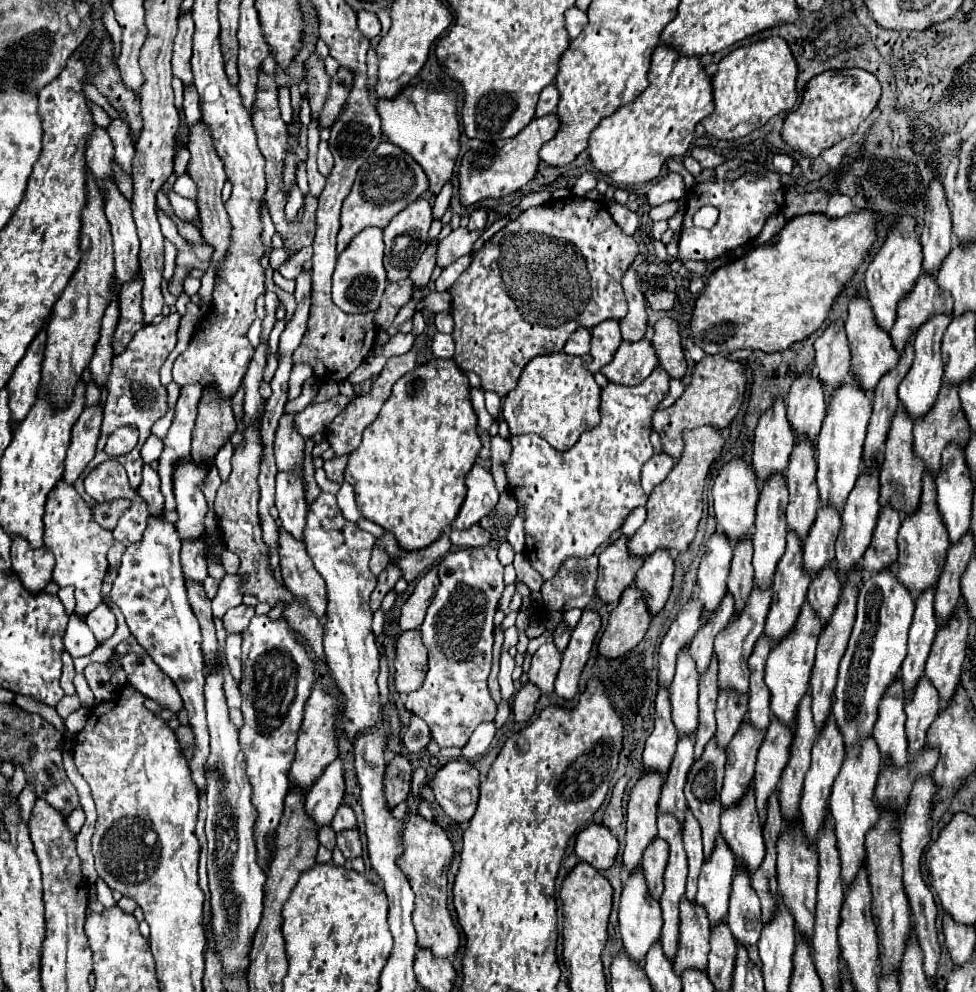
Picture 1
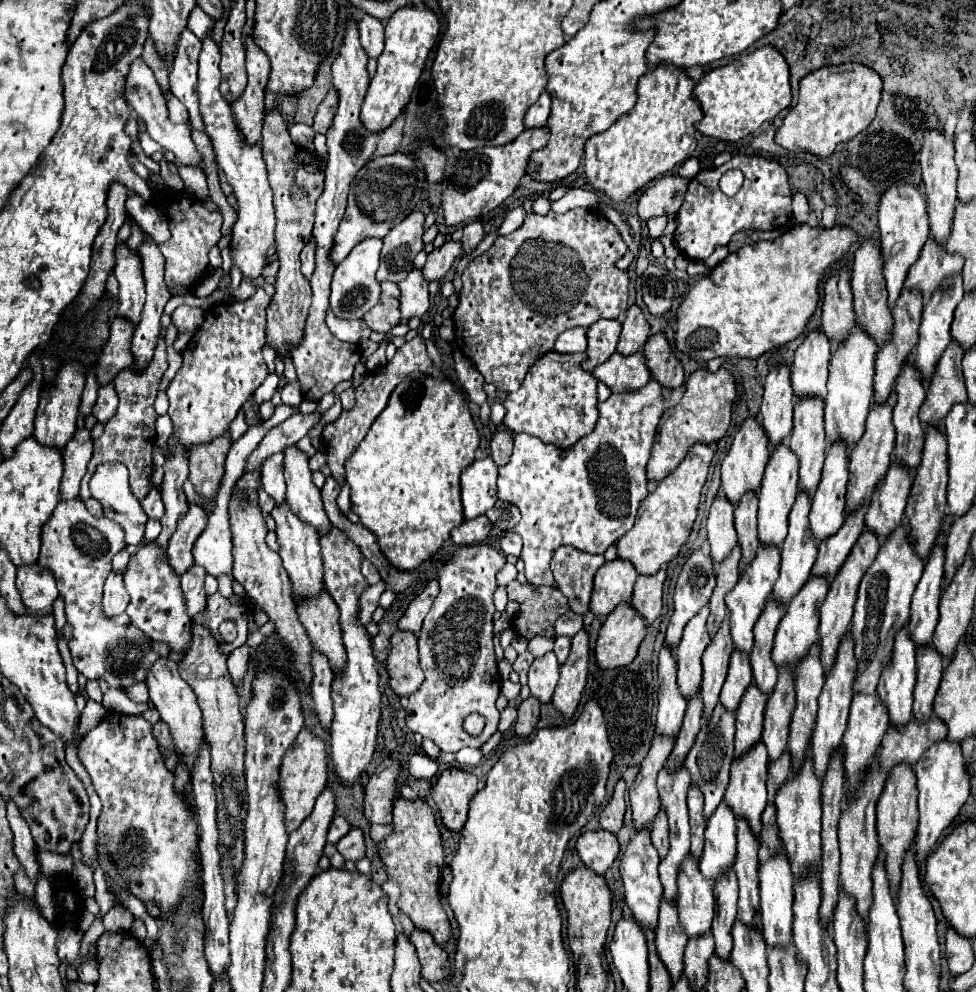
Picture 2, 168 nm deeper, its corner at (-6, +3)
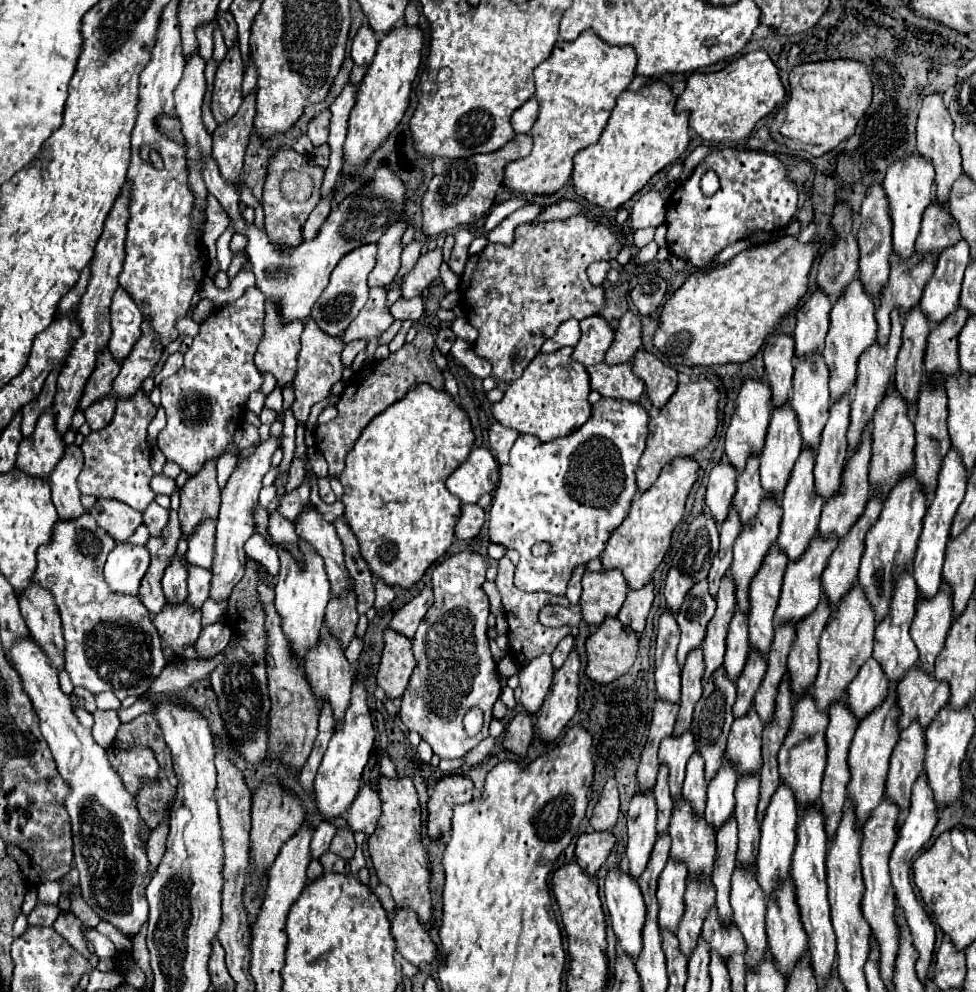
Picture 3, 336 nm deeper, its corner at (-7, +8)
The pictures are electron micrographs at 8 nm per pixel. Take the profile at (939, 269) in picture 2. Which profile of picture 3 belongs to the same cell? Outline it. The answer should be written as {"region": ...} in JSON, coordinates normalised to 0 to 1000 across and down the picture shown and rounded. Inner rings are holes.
{"region":[[[959,203],[951,207],[951,213],[947,213],[943,237],[939,241],[939,253],[941,255],[963,255],[967,249],[973,249],[984,243],[984,233],[980,229],[980,223],[971,217],[969,209],[963,209]]]}

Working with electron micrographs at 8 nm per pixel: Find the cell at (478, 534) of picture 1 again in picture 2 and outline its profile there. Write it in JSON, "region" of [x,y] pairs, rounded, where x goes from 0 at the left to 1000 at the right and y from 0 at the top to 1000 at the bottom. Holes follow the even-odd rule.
{"region":[[[489,520],[485,524],[474,524],[472,530],[468,530],[462,536],[462,542],[466,548],[472,550],[481,550],[481,548],[489,548],[489,546],[497,546],[501,542],[503,536],[503,526],[499,520]]]}

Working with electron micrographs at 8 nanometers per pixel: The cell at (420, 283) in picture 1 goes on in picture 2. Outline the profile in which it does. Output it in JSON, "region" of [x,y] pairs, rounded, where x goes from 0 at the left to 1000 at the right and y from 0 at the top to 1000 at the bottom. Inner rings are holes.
{"region":[[[421,272],[419,278],[409,284],[411,292],[411,321],[419,323],[423,319],[433,319],[440,310],[440,284],[433,282],[433,272]]]}

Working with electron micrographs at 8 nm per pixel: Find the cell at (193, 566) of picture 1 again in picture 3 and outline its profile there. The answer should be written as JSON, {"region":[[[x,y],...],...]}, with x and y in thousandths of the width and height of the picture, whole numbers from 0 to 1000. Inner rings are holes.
{"region":[[[170,610],[166,618],[158,622],[158,630],[166,644],[166,650],[178,660],[186,660],[189,652],[199,648],[207,636],[205,616],[186,610]]]}

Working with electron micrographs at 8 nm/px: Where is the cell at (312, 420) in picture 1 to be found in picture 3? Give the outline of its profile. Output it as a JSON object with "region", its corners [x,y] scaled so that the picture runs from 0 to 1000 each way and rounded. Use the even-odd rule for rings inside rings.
{"region":[[[277,441],[273,447],[268,447],[254,463],[250,463],[240,477],[236,479],[232,491],[227,493],[227,509],[225,509],[225,521],[221,529],[221,547],[219,547],[219,568],[215,572],[217,586],[215,586],[215,604],[217,606],[230,606],[236,602],[238,592],[246,586],[250,580],[250,570],[252,570],[252,557],[250,557],[250,547],[252,543],[260,537],[260,511],[264,509],[264,495],[268,491],[268,481],[270,477],[277,475],[277,461],[285,453],[287,443]]]}

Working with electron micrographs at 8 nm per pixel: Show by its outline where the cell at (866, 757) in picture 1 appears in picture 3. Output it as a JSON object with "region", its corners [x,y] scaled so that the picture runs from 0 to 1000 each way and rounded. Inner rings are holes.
{"region":[[[889,664],[869,691],[867,707],[871,717],[879,725],[883,725],[906,707],[906,703],[910,701],[910,693],[912,689],[906,676],[902,676],[902,668],[898,668],[898,664]]]}

